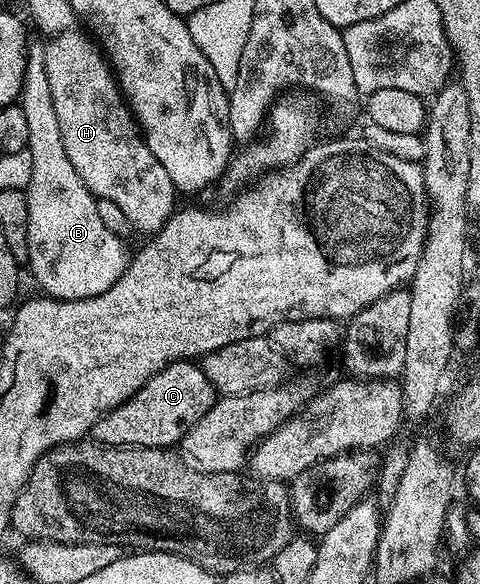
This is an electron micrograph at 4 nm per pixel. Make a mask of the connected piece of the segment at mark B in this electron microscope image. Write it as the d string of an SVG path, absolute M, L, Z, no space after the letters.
M28 42L19 104L23 116L27 119L28 149L31 151L31 183L25 194L29 252L27 268L33 272L33 277L41 288L38 290L56 300L82 301L95 295L103 295L103 291L112 287L129 268L131 253L130 250L125 250L126 242L122 238L107 231L103 218L99 216L97 198L83 183L83 179L79 179L79 171L71 167L71 159L67 159L67 150L63 147L63 134L59 132L59 119L55 115L55 99L51 99L51 83L47 83L45 45L42 42Z

